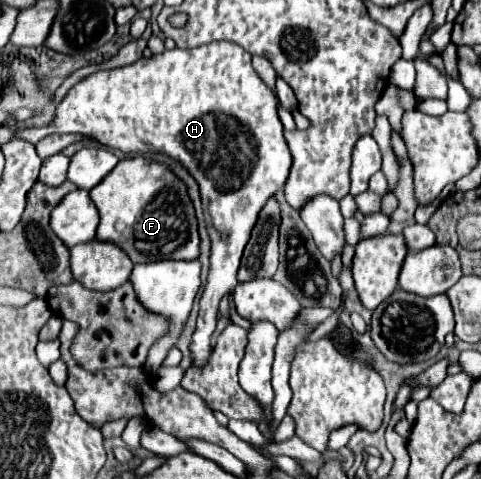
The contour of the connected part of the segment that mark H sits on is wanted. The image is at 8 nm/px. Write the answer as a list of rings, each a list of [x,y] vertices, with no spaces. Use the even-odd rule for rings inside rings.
[[[218,42],[192,50],[164,50],[158,56],[140,58],[138,62],[122,68],[102,70],[80,80],[56,108],[56,118],[46,126],[46,136],[52,132],[78,132],[90,134],[90,138],[100,144],[122,150],[124,154],[144,154],[144,150],[166,154],[178,160],[200,186],[202,210],[210,218],[210,222],[206,222],[210,234],[210,270],[200,298],[198,326],[190,346],[194,364],[206,364],[212,348],[210,334],[216,326],[218,302],[238,284],[236,272],[258,212],[272,194],[284,188],[292,166],[292,154],[278,118],[276,94],[258,78],[250,58],[252,56],[240,46],[232,46],[232,42]]]

